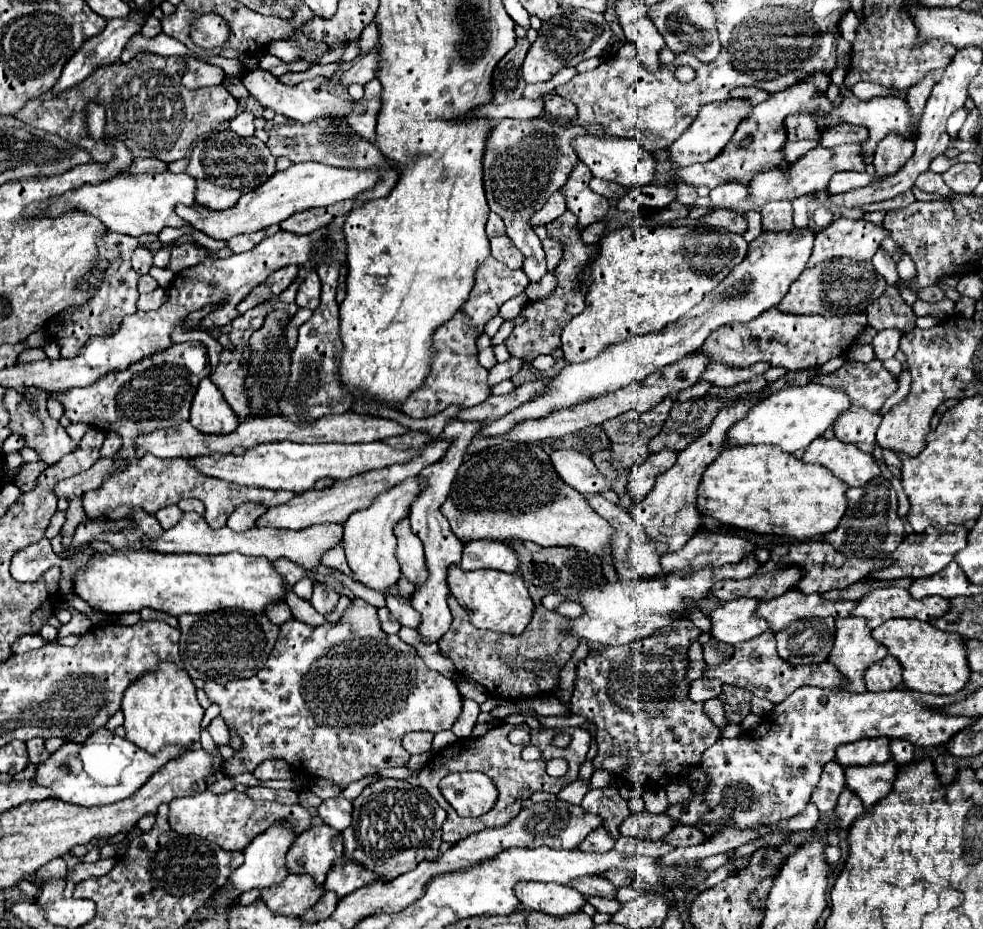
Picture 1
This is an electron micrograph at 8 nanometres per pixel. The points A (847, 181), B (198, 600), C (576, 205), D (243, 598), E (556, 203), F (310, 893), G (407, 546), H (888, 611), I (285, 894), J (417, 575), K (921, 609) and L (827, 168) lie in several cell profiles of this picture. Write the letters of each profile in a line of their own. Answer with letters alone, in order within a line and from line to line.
A
B D
C
E
F I
G J
H K
L

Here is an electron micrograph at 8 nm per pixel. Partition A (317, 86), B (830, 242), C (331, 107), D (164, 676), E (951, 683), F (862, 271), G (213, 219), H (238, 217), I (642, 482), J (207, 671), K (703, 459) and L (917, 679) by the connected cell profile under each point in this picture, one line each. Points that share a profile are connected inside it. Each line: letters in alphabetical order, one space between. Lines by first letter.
A C
B
D
E L
F
G H
I
J
K

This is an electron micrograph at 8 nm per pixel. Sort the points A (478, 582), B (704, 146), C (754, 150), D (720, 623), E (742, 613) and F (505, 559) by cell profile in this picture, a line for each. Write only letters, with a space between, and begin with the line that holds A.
A
B
C
D E
F

